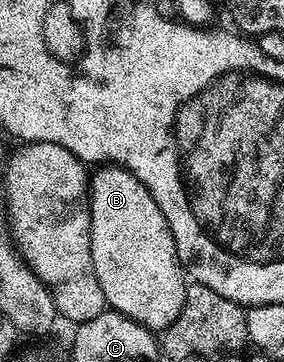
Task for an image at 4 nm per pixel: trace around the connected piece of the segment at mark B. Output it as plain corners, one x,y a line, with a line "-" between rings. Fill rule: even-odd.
104,165
90,179
92,208
92,260
98,285
102,285
104,302
111,310
130,317
153,333
162,333
182,313
186,290
186,272
176,256
174,237
162,217
162,209
150,197
142,181
138,181
124,167

